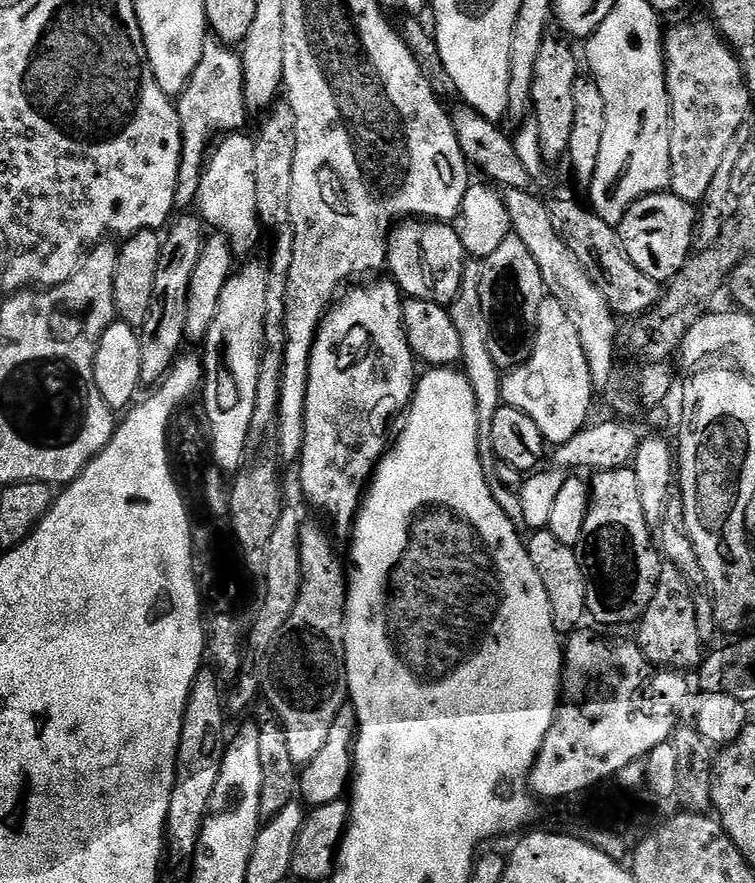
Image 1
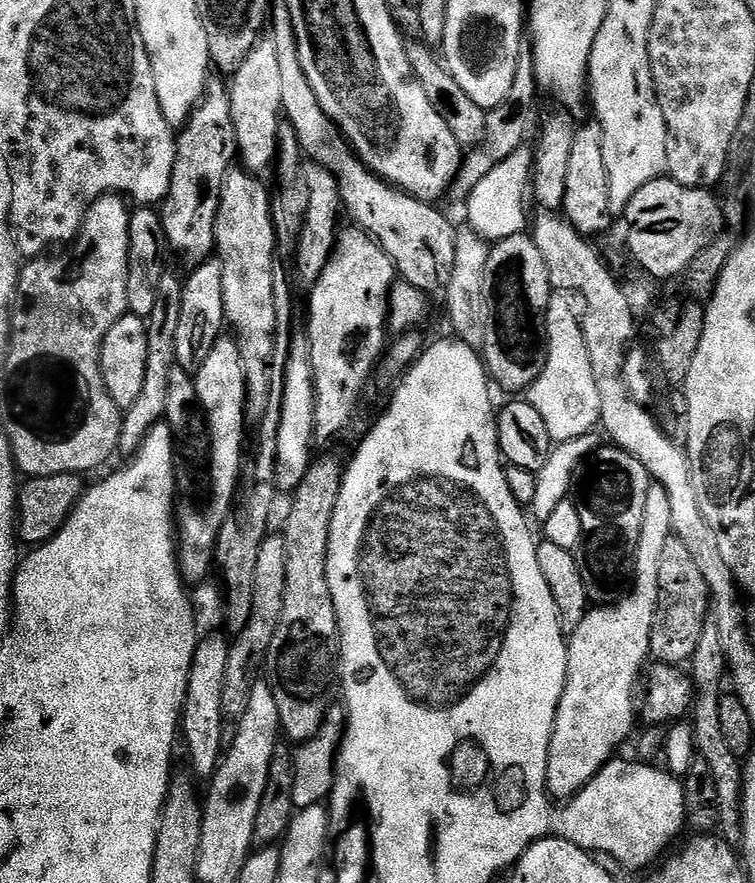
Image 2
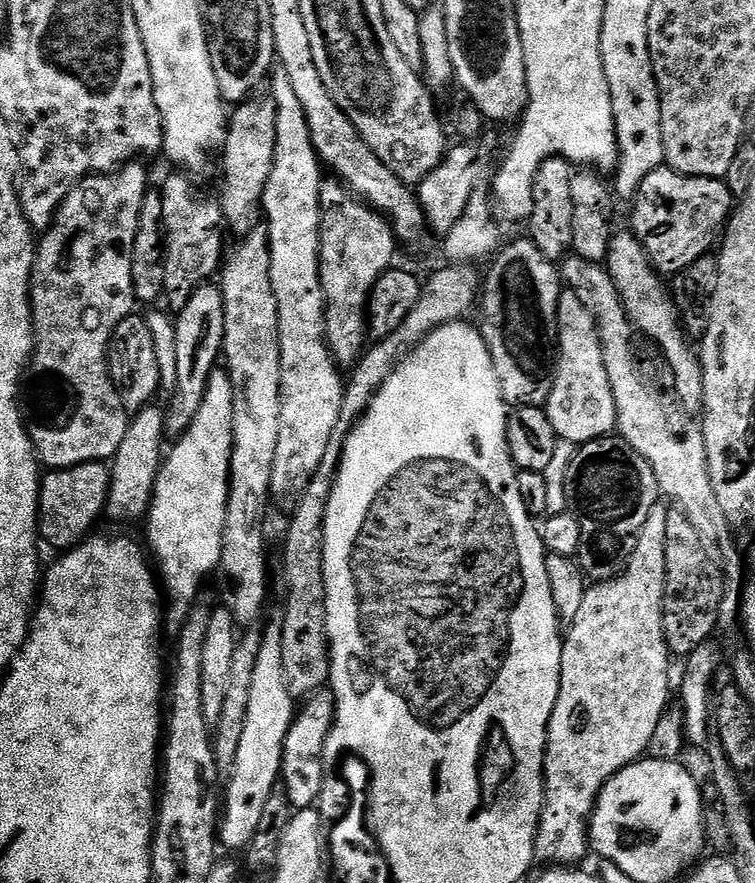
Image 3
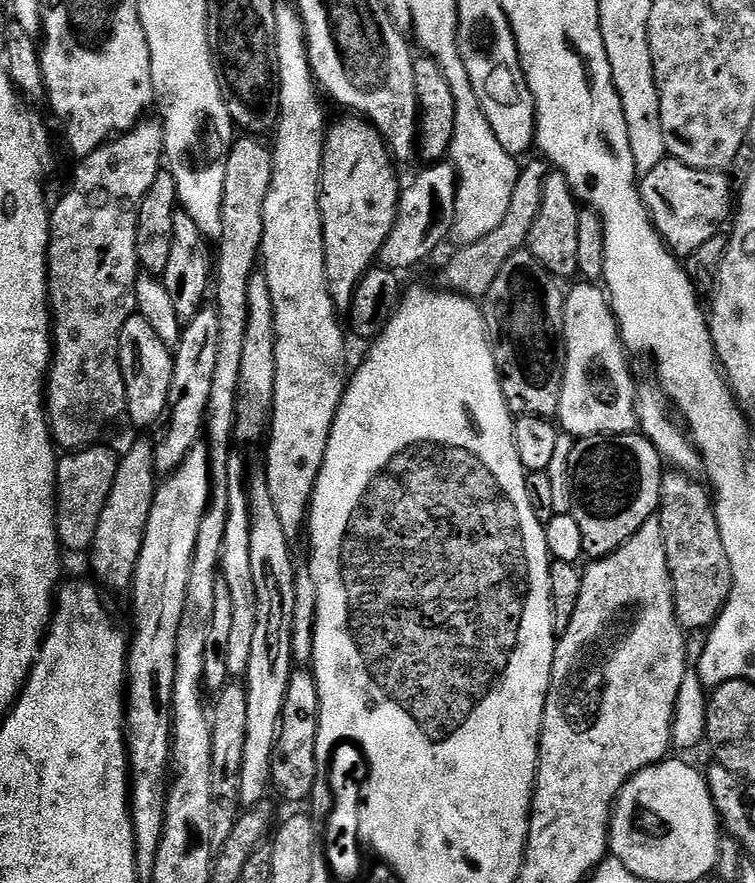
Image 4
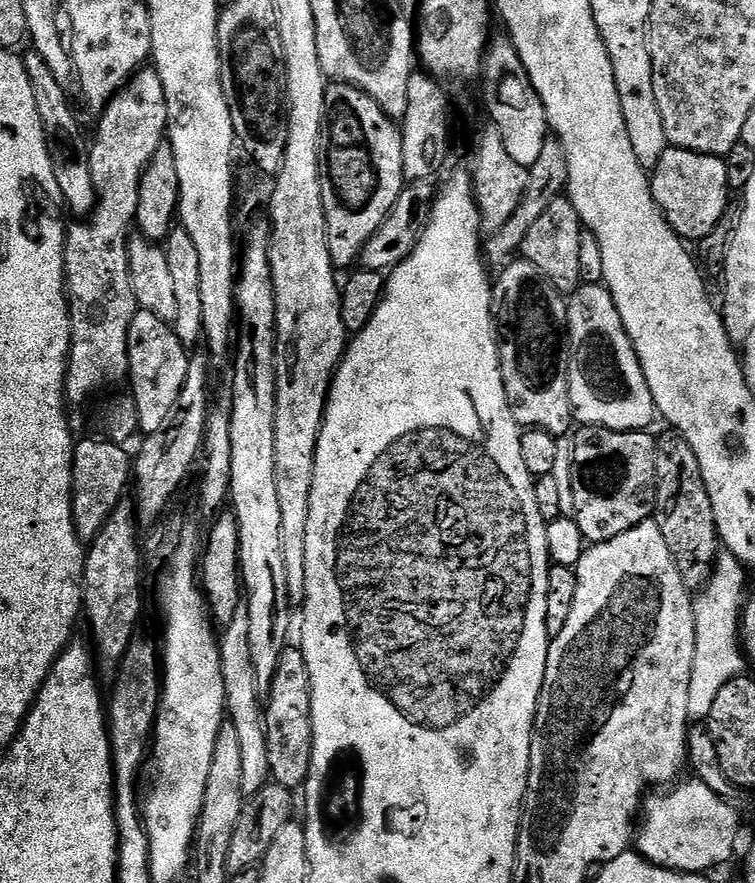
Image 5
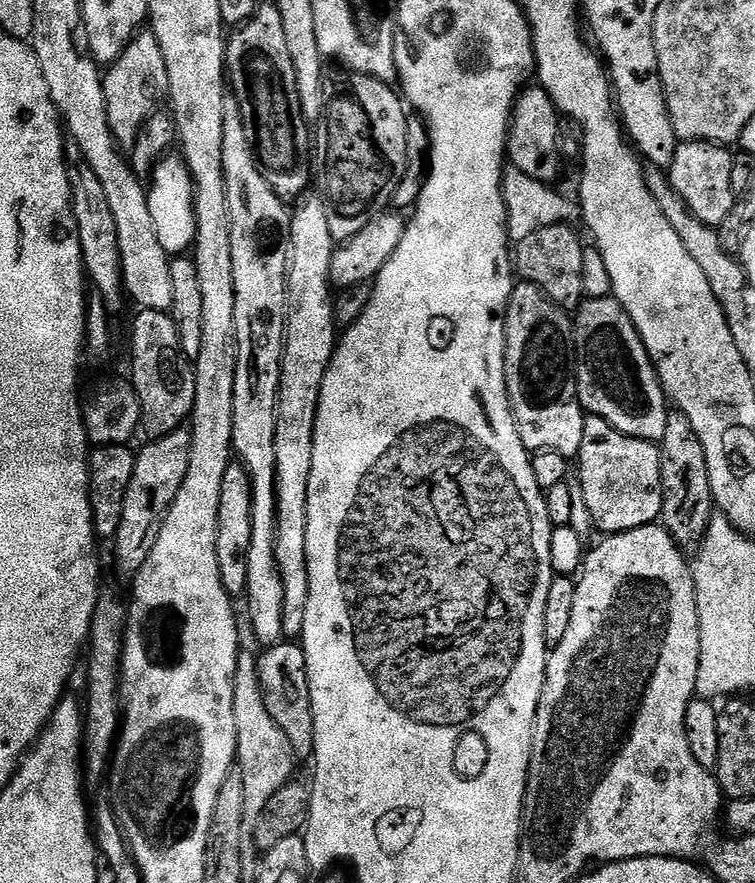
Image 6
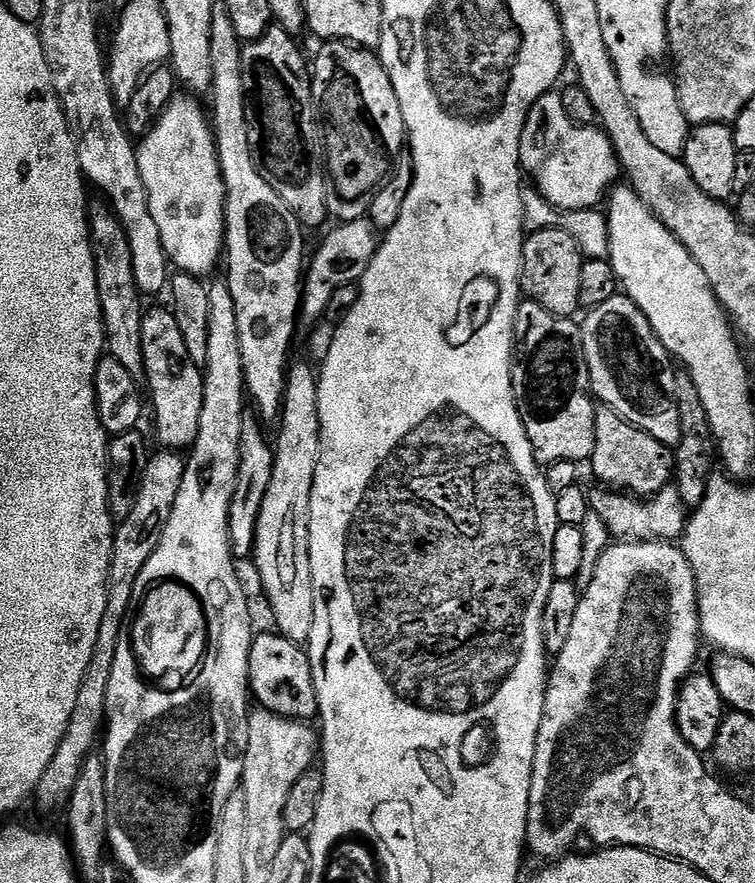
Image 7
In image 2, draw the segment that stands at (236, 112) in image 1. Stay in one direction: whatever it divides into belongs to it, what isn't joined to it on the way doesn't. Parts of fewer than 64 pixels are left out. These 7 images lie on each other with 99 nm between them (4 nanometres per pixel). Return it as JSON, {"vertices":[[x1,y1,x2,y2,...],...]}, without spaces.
{"vertices":[[216,78,209,79,203,98,192,110,192,119,179,129,170,190,158,208,171,251,176,251,188,266,203,264,215,253,220,195,225,178,233,171,237,146,225,81,223,84]]}

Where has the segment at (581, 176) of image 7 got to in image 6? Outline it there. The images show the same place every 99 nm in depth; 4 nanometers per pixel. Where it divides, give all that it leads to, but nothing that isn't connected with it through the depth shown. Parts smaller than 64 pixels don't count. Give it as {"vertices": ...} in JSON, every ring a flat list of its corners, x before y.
{"vertices":[[528,86,516,97,516,106,512,109,512,127,508,130,507,159,511,167,530,174,530,178,552,182,560,172,560,121,558,109,548,97,545,88]]}

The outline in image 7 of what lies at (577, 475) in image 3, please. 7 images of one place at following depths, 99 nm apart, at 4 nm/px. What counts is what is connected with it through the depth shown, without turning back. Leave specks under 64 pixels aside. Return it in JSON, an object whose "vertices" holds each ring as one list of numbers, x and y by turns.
{"vertices":[[600,404,594,418,596,441,590,461,592,472,601,480,601,485,621,494,631,494,637,498,655,496,663,488,673,483,676,471,676,457,669,445,658,442,641,428,635,428,629,420,624,420,610,406]]}

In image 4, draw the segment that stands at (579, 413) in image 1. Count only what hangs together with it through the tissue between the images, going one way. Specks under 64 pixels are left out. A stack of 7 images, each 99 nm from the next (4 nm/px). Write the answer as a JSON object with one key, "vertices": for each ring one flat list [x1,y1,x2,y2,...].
{"vertices":[[579,282,571,289,567,289,564,297,564,381,562,382,562,398,560,399,560,410,558,413,558,424,565,433,573,438,581,436,621,436,623,432,636,432,638,421,636,419,636,401,638,399,638,387,636,380,632,377,632,368,628,365,630,353,624,347,624,340,620,336,620,323,612,312,612,301,605,289,596,282]]}

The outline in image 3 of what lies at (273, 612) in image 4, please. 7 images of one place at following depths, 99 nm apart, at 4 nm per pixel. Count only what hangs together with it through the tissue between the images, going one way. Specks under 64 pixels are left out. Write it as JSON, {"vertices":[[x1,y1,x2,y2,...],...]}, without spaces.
{"vertices":[[274,618,262,628,258,662,250,682,250,706,246,706,246,730,242,730,242,743,238,745,238,758,234,758,226,776,228,789,222,792,222,819,218,824,218,840,228,848,247,848,258,822,262,818,266,798,280,780,282,746,286,730,290,730,294,715,294,700,288,695,282,678,282,619]]}

